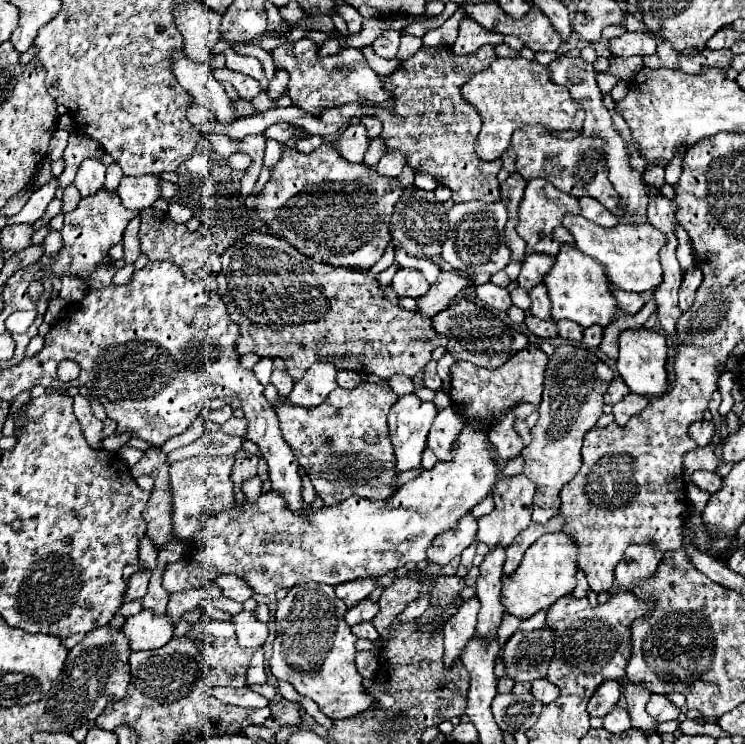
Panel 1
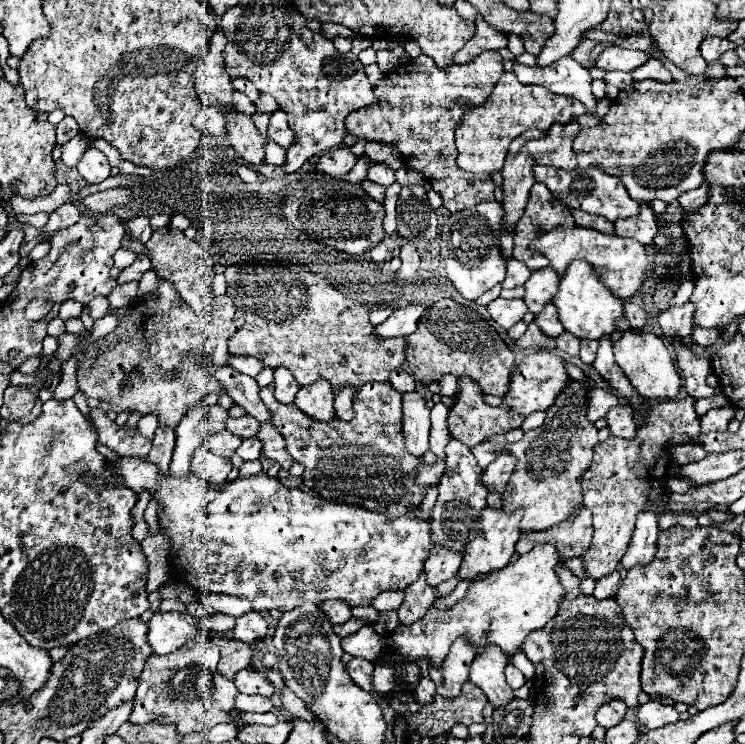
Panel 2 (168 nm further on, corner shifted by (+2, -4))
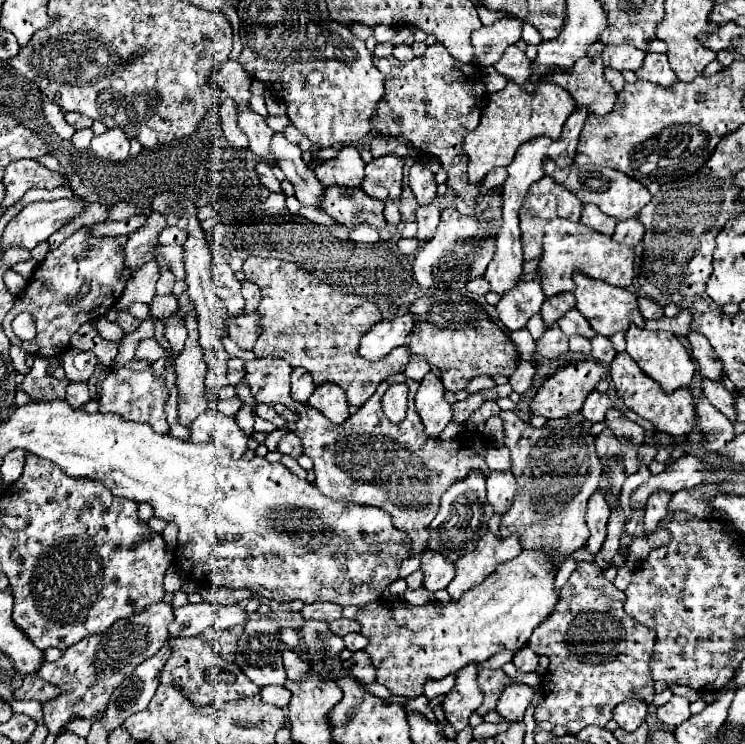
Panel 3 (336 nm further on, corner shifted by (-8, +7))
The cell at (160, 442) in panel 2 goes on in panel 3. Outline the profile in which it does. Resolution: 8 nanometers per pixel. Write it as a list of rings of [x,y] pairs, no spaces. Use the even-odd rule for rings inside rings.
[[[188,316],[186,318],[186,328],[188,328],[188,338],[186,338],[186,346],[184,350],[174,358],[174,366],[176,366],[176,386],[180,390],[178,394],[178,422],[186,428],[190,428],[190,424],[208,408],[212,408],[202,394],[202,384],[204,384],[204,376],[206,376],[206,362],[202,356],[202,346],[198,344],[198,330],[196,330],[196,318]]]

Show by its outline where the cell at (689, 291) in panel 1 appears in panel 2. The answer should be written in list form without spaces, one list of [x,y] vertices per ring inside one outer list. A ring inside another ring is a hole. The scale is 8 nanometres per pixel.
[[[686,303],[684,307],[670,307],[668,311],[658,315],[660,327],[662,327],[662,335],[674,343],[686,343],[686,345],[694,345],[696,341],[692,339],[692,313],[694,313],[694,305]]]

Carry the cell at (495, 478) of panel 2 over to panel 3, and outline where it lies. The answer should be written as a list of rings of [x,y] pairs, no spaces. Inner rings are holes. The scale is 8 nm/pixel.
[[[490,470],[486,490],[488,490],[488,502],[494,506],[496,512],[504,514],[512,506],[512,498],[516,492],[516,476],[510,470],[506,472]]]

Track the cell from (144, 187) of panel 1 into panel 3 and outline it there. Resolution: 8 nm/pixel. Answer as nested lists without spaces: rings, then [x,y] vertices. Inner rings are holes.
[[[74,196],[54,202],[32,202],[20,210],[20,214],[8,222],[2,242],[4,246],[20,246],[32,250],[38,242],[48,240],[50,234],[80,216],[90,202]]]

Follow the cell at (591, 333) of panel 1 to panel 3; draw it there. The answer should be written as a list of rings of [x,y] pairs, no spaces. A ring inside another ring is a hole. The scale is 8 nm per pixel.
[[[596,336],[596,338],[592,340],[592,358],[594,358],[594,360],[608,364],[608,362],[614,358],[614,354],[616,354],[616,350],[614,350],[610,338]]]

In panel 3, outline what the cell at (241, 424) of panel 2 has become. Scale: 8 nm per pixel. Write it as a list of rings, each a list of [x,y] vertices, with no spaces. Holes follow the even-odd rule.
[[[256,404],[256,414],[258,414],[260,418],[272,422],[276,428],[284,428],[284,424],[286,424],[286,420],[280,418],[280,416],[272,410],[272,406],[268,406],[268,404]]]

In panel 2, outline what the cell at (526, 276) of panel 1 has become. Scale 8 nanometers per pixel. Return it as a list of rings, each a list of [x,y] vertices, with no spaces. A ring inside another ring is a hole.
[[[542,269],[542,271],[534,271],[532,277],[526,281],[526,295],[524,301],[528,305],[528,309],[536,315],[542,313],[542,307],[546,303],[552,303],[556,291],[558,291],[558,275],[554,273],[554,269]]]

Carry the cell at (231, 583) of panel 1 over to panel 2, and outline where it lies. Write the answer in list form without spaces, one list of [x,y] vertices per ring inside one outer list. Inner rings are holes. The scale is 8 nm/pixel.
[[[208,595],[206,605],[212,607],[214,611],[220,611],[224,615],[234,615],[240,617],[246,611],[250,611],[250,601],[242,597],[230,597],[230,595]]]

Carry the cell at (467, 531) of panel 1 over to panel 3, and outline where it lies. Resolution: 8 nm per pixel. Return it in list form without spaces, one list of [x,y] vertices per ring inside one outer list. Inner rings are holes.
[[[426,550],[420,568],[424,570],[424,588],[432,592],[446,588],[454,576],[454,562],[436,550]]]

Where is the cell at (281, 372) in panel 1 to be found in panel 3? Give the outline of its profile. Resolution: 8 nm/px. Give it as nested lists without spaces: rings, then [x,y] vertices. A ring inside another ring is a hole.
[[[294,368],[292,370],[292,398],[296,402],[306,402],[310,394],[314,392],[314,382],[312,376],[308,374],[306,368]]]

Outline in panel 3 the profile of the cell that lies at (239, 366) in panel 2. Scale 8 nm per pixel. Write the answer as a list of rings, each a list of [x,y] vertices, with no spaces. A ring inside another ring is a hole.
[[[248,314],[248,316],[236,316],[230,320],[230,338],[242,348],[242,350],[252,350],[256,340],[246,338],[258,334],[258,320],[256,314]]]

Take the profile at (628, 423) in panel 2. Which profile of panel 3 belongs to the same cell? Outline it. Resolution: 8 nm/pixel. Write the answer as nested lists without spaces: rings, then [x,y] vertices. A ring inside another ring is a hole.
[[[610,408],[610,410],[606,412],[606,424],[608,424],[608,428],[610,428],[618,438],[622,438],[622,440],[624,440],[624,438],[632,438],[632,440],[638,442],[638,444],[644,442],[644,428],[642,428],[640,424],[632,422],[630,418],[626,418],[620,408]]]

